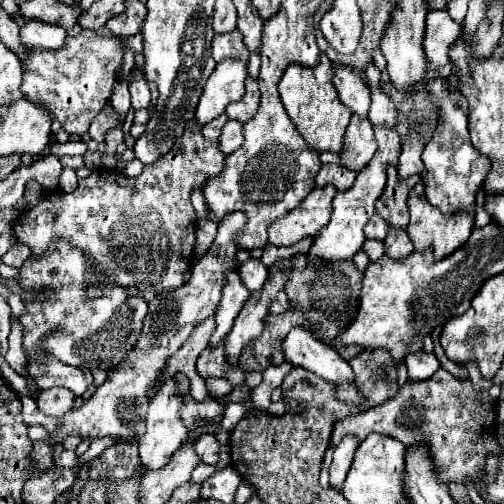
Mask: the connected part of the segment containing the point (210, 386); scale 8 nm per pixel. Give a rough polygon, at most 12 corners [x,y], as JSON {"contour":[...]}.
{"contour":[[210,378],[206,387],[215,396],[225,396],[233,390],[224,378]]}

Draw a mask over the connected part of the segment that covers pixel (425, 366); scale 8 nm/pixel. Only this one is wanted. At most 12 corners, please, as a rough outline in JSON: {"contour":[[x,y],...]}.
{"contour":[[434,354],[406,356],[408,380],[430,378],[440,368]]}

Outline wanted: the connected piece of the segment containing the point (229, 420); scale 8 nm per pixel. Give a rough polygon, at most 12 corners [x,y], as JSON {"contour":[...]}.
{"contour":[[251,400],[230,403],[220,427],[231,431],[240,422]]}

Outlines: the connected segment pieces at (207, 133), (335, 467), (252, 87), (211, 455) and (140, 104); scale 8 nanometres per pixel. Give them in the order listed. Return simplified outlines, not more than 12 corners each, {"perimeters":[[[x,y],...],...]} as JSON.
{"perimeters":[[[226,114],[202,126],[204,138],[218,142],[220,130],[228,122]],[[344,436],[334,448],[330,486],[342,490],[358,440]],[[248,78],[246,96],[226,108],[230,120],[248,122],[260,104],[256,80]],[[204,434],[196,440],[194,450],[204,464],[216,464],[220,442]],[[132,70],[132,110],[150,104],[150,90],[140,70]]]}

